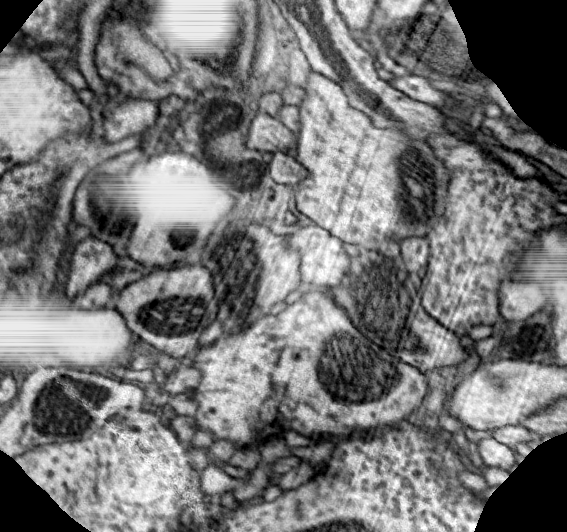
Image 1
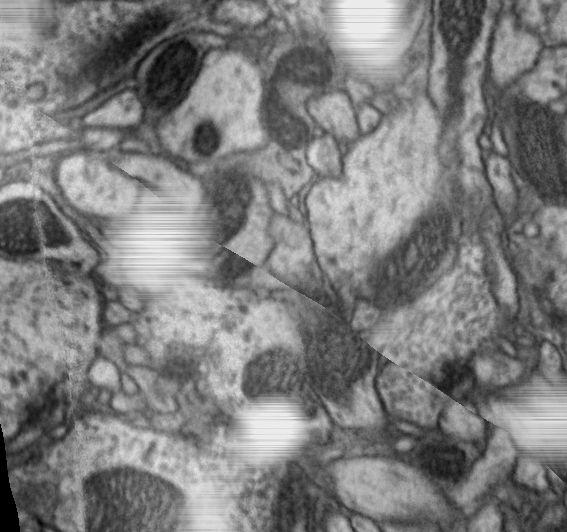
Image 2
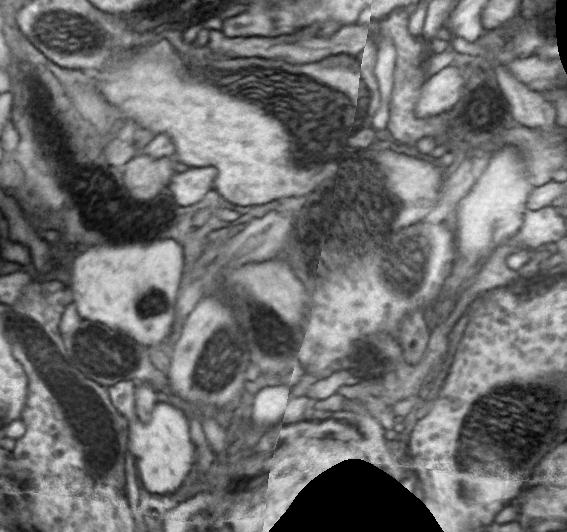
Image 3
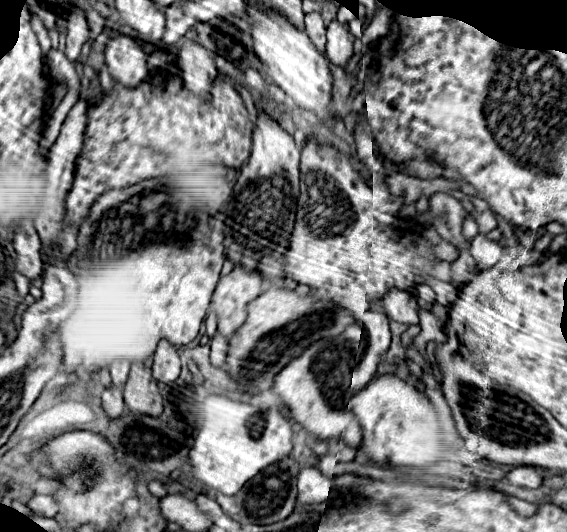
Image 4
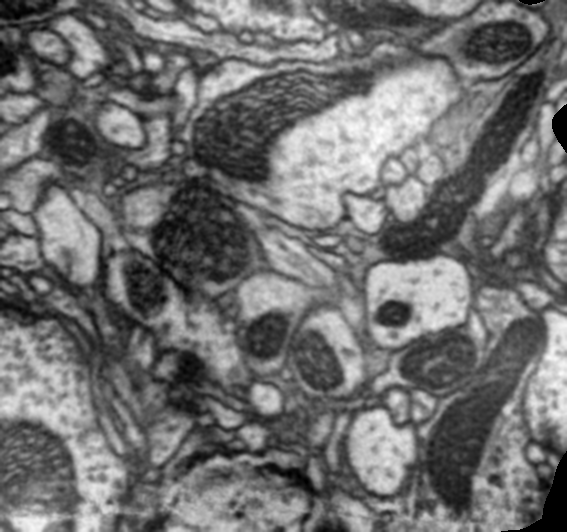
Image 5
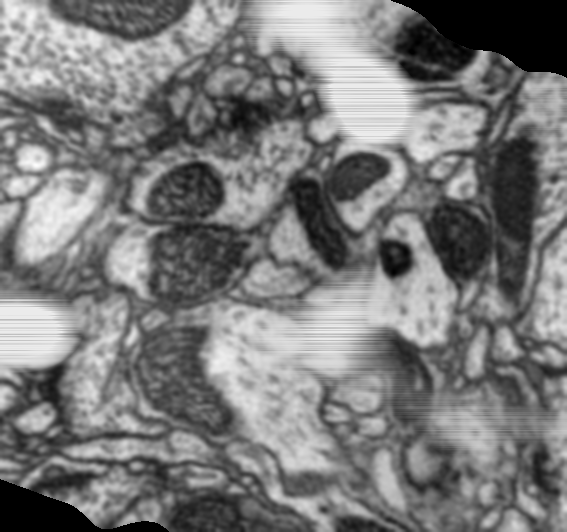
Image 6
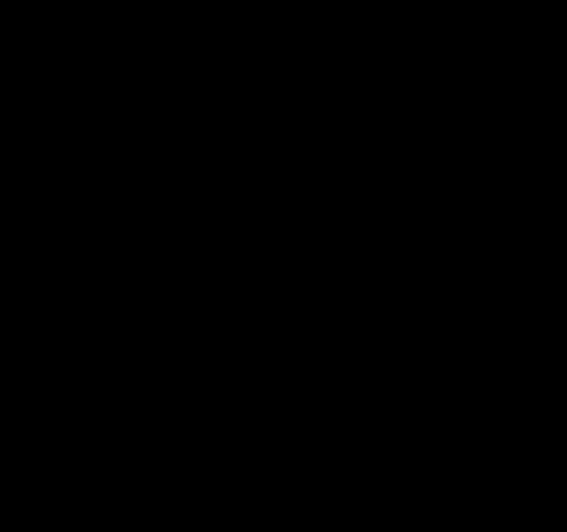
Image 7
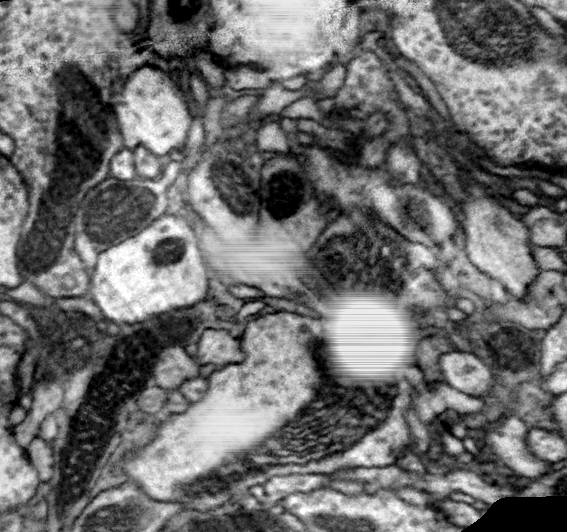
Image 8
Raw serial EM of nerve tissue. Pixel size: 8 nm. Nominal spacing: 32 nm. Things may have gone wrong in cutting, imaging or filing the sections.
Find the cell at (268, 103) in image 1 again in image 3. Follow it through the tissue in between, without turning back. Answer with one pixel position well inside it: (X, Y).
(119, 153)

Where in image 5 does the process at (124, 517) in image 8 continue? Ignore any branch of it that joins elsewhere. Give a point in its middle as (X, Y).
(500, 35)

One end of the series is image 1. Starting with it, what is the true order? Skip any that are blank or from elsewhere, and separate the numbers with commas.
1, 2, 4, 6, 3, 5, 8

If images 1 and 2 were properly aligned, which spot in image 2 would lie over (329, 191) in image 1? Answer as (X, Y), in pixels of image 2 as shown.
(344, 208)

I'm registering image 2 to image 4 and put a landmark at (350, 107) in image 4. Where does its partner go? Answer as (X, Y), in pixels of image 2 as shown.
(300, 481)

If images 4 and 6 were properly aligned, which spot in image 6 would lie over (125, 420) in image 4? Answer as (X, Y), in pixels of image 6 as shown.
(388, 412)

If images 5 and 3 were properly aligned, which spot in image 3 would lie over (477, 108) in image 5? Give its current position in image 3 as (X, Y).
(75, 97)

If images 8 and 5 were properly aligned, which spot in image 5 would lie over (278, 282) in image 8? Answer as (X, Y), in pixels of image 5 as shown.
(291, 255)

